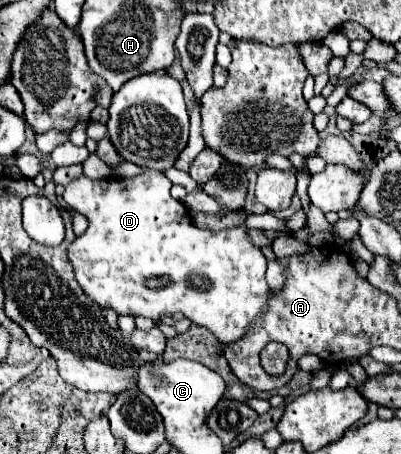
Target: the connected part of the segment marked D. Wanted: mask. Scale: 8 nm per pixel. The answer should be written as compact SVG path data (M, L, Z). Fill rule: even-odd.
M142 168L142 174L134 176L134 178L102 178L102 180L90 180L86 176L80 176L76 178L74 182L70 182L66 186L66 192L64 192L64 200L70 208L78 210L80 214L84 214L88 218L88 228L82 236L78 236L70 246L68 246L68 258L72 262L72 268L74 268L74 276L78 280L78 284L82 286L82 290L100 306L100 308L112 308L116 314L120 316L144 316L144 318L150 318L154 320L154 324L158 324L164 316L172 316L174 312L182 312L188 320L192 320L194 324L198 326L204 326L208 328L222 344L230 344L230 342L236 342L238 338L244 336L244 332L248 330L250 322L262 314L262 310L266 308L266 300L270 296L270 286L266 284L266 278L264 278L264 272L266 272L266 258L264 254L260 252L258 246L254 246L250 242L250 238L246 236L246 228L244 226L236 226L236 228L230 228L230 230L220 230L220 232L210 232L210 230L200 230L192 224L190 220L190 214L186 210L186 206L178 200L174 200L170 196L170 188L172 188L172 182L166 178L164 172L158 172L158 170L148 170L148 168Z

